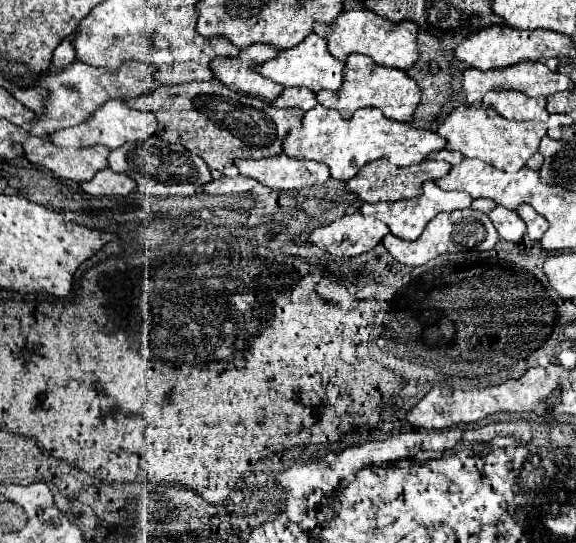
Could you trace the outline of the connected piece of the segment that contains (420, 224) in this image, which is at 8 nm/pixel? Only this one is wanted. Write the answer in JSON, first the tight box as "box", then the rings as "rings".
{"box":[361,181,473,241],"rings":[[[427,181],[423,185],[423,195],[417,197],[417,199],[403,199],[403,201],[379,201],[379,203],[363,203],[361,205],[361,213],[363,215],[373,215],[375,219],[383,221],[391,233],[399,239],[405,239],[405,241],[415,241],[425,225],[439,213],[443,211],[455,211],[455,209],[463,209],[463,207],[469,207],[473,201],[473,197],[469,193],[463,193],[463,191],[443,191],[441,187],[437,187],[433,181]]]}

